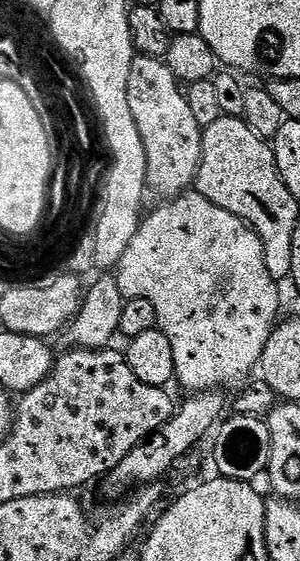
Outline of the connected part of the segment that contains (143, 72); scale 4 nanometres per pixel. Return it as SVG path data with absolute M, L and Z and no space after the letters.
M135 56L132 71L128 75L128 107L132 107L132 119L136 119L136 127L140 131L140 139L144 139L144 151L148 163L147 186L154 189L162 199L173 199L187 192L195 184L200 159L202 158L202 131L188 107L183 86L176 75L167 67L160 57Z

